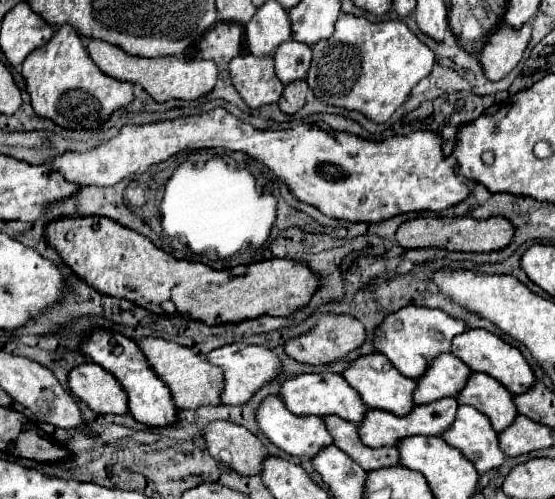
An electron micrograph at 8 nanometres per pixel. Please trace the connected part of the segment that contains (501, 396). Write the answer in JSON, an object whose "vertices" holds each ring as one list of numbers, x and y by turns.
{"vertices":[[473,372,469,376,465,388,455,396,455,400,457,404,469,404,479,412,485,412,495,432,507,428,517,416,513,396,503,388,503,384,481,372]]}

